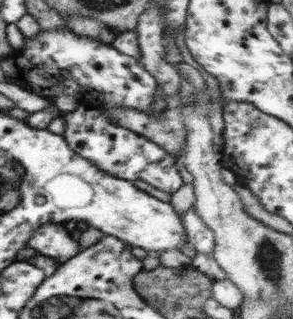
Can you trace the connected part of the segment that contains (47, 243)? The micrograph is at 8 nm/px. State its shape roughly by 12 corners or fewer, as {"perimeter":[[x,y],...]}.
{"perimeter":[[62,225],[40,227],[27,247],[58,263],[79,252]]}

